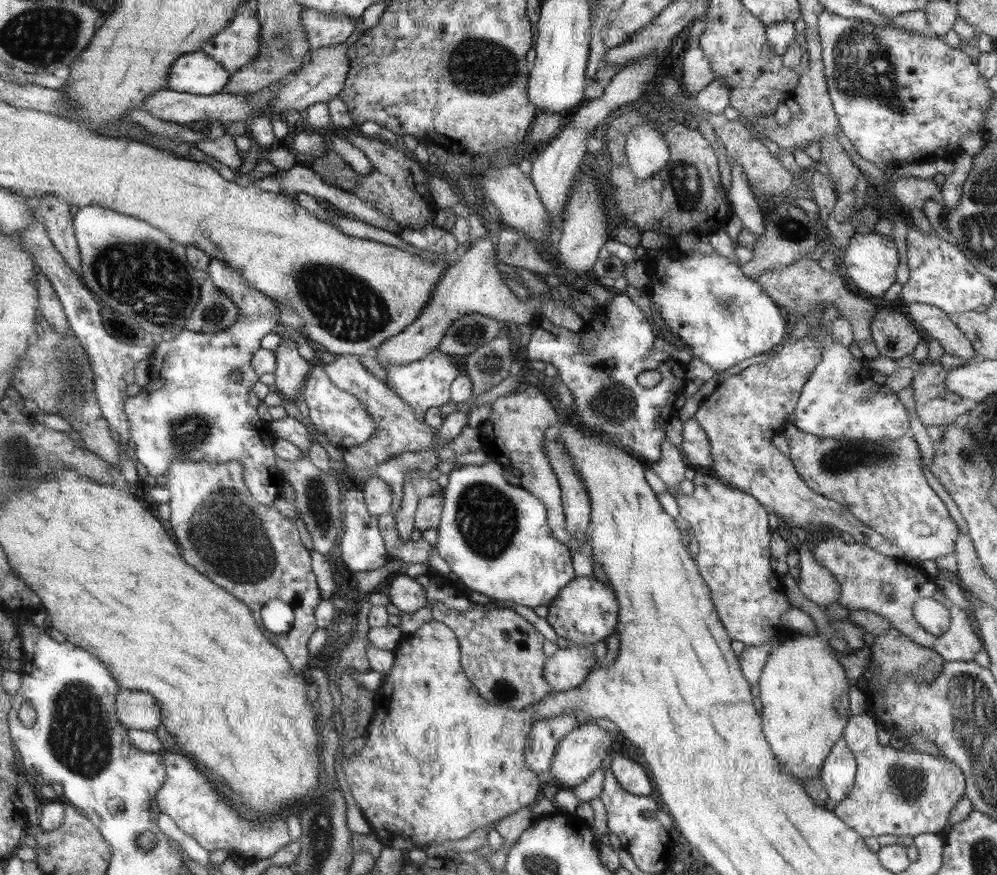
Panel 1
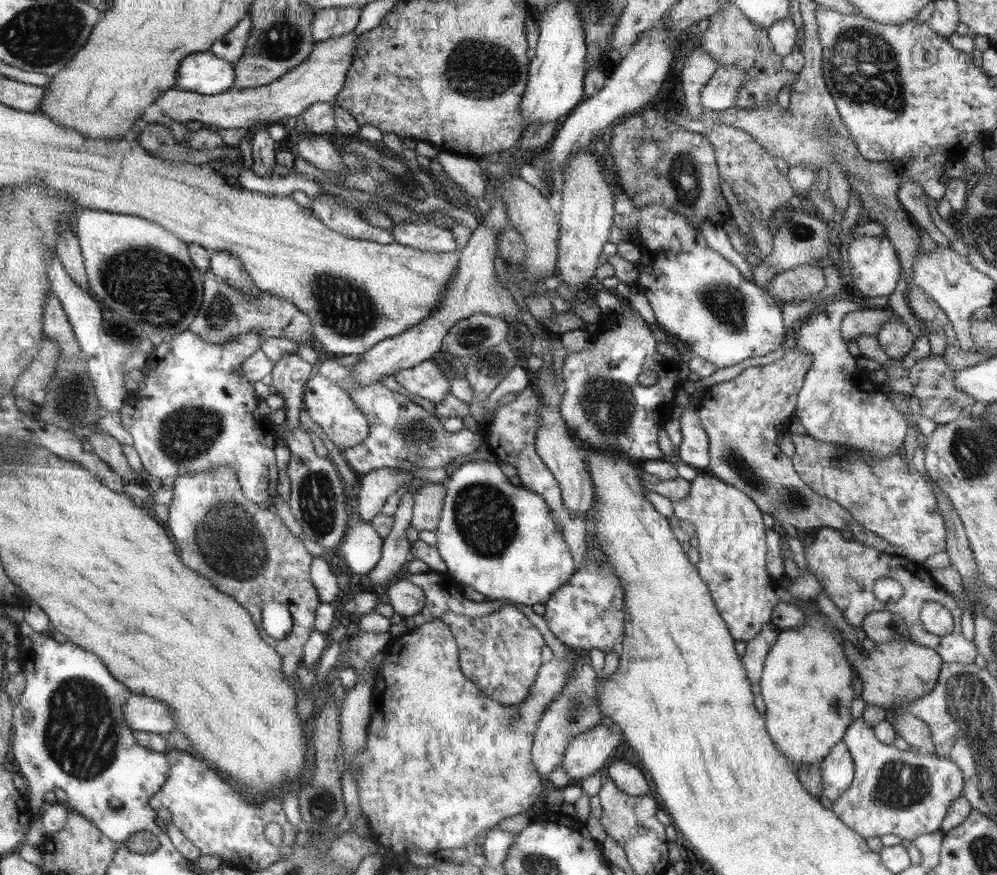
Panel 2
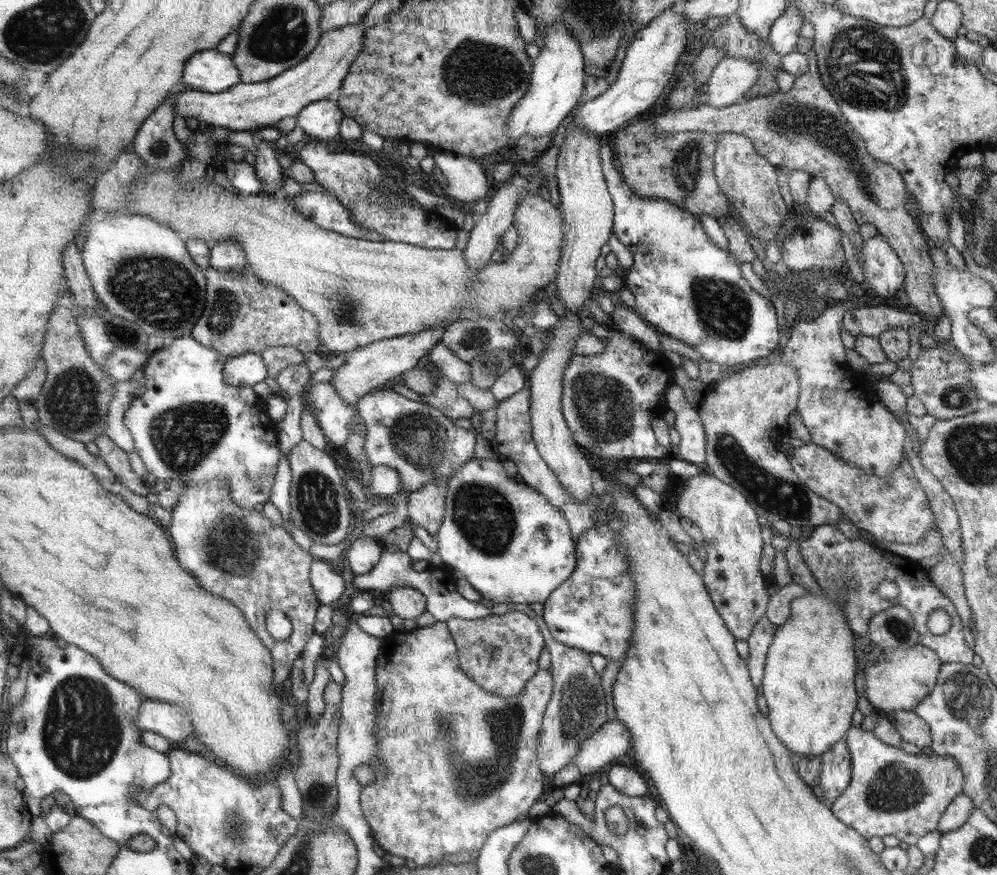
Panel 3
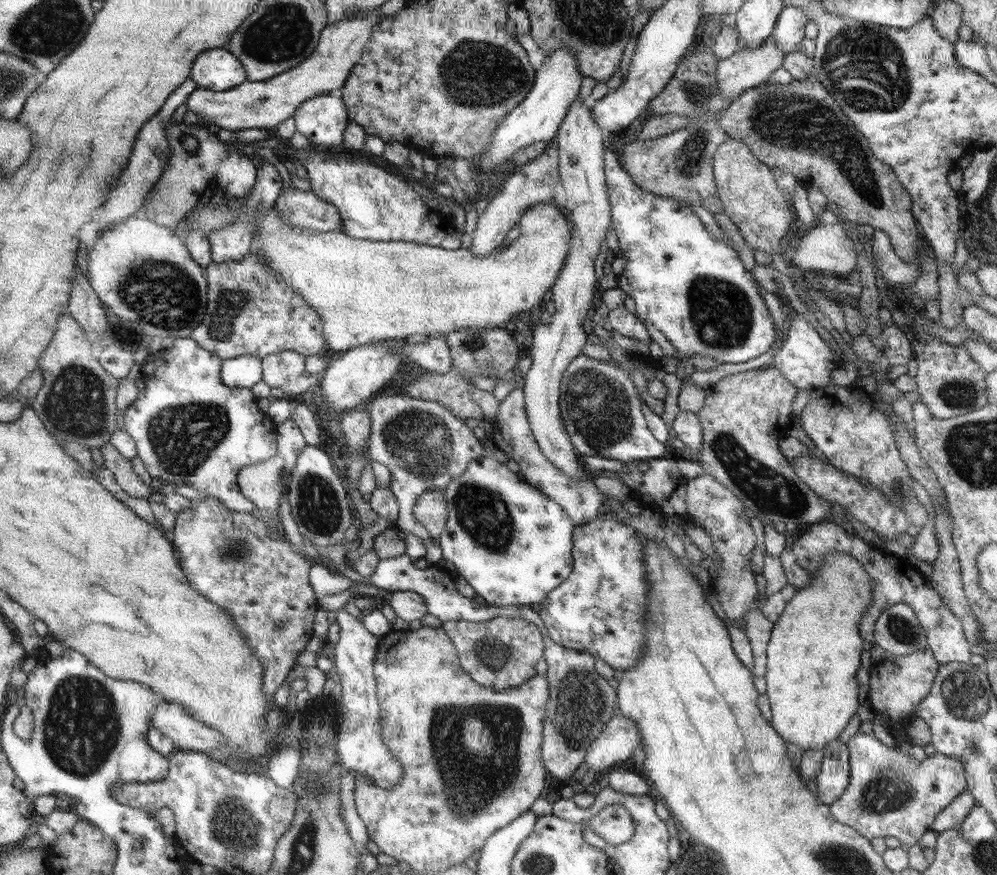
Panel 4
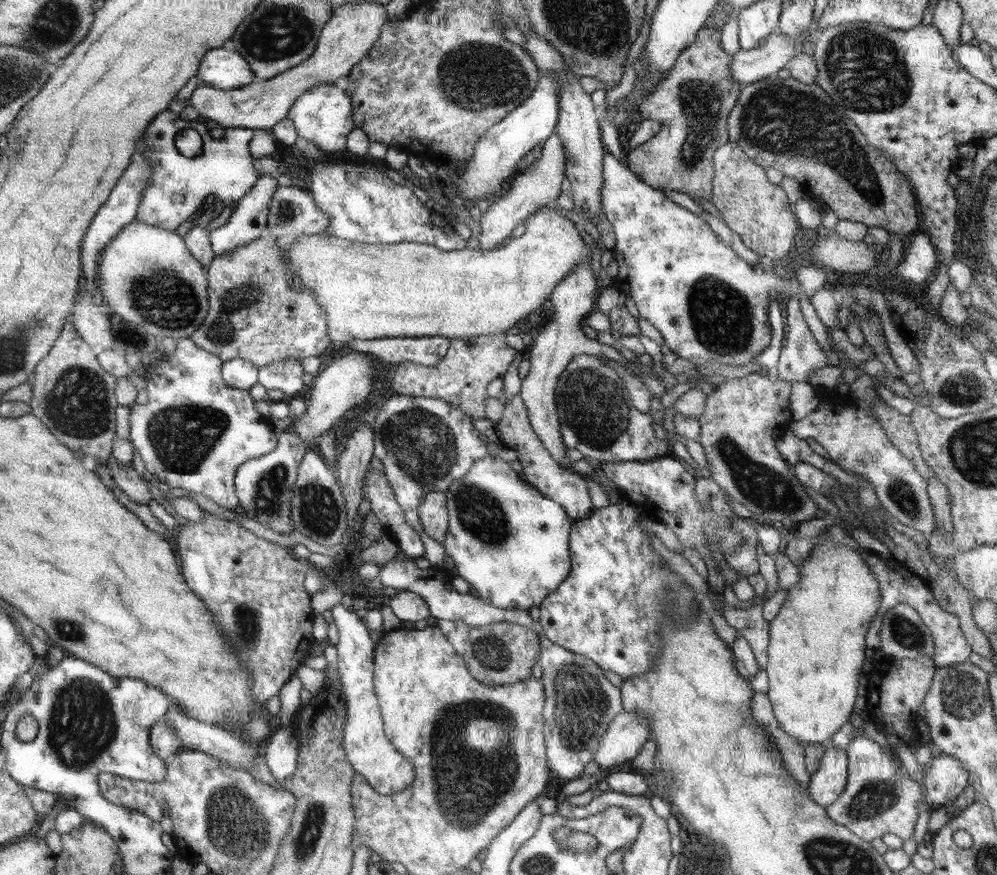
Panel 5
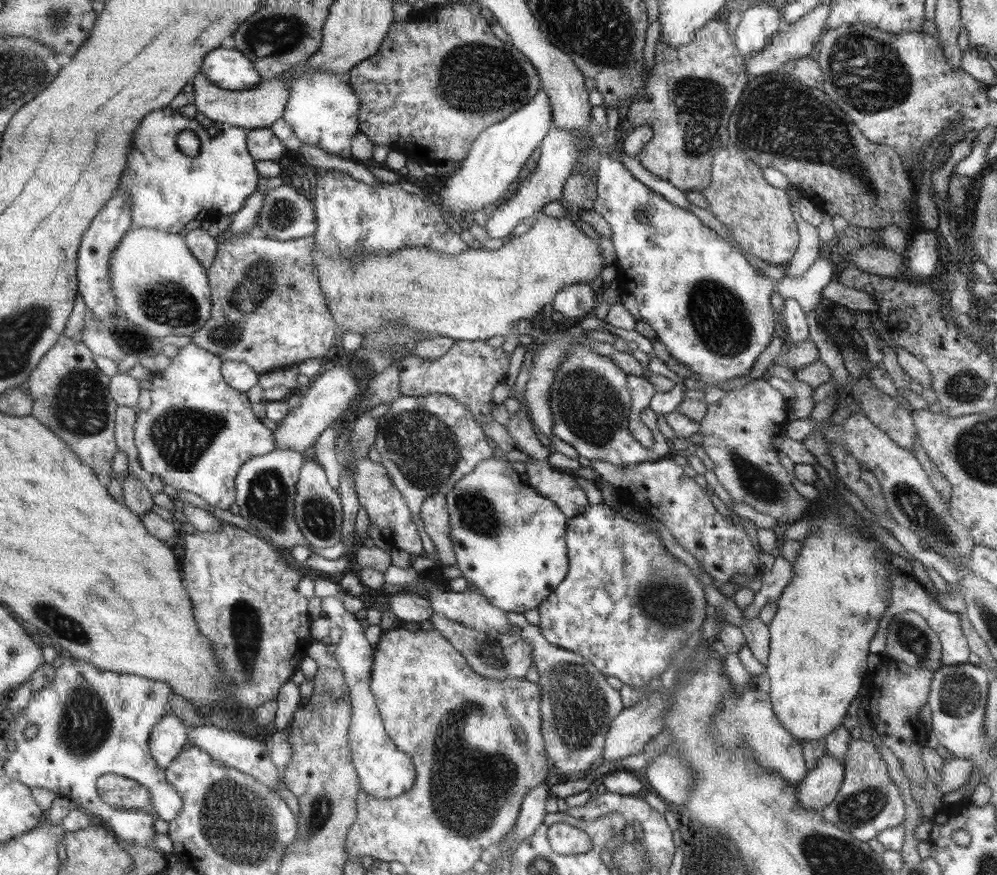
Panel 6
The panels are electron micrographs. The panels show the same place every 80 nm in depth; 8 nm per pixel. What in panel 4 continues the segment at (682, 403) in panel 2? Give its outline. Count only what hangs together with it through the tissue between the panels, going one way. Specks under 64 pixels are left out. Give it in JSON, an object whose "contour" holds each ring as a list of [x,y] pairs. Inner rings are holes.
{"contour":[[[680,412],[676,415],[673,424],[674,432],[686,445],[685,451],[681,454],[684,460],[695,460],[700,455],[703,445],[703,425],[697,414],[691,412]]]}

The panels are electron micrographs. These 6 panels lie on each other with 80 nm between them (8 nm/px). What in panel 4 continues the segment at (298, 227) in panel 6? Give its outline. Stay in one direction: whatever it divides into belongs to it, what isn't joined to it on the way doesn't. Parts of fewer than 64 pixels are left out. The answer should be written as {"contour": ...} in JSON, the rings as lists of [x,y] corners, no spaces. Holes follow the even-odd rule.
{"contour":[[[295,187],[283,188],[275,202],[279,217],[293,226],[304,226],[318,232],[341,231],[338,209],[314,194]]]}

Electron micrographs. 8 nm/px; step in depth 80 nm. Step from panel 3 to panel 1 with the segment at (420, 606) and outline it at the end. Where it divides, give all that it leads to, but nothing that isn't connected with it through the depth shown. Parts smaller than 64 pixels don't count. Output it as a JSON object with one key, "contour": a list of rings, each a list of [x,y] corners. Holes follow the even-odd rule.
{"contour":[[[401,571],[390,582],[390,601],[402,613],[427,607],[427,590],[416,578]]]}

